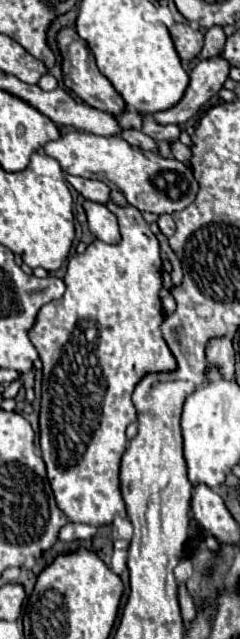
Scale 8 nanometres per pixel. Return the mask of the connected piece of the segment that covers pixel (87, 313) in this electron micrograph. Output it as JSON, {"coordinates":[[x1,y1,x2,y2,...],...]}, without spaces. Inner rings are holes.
{"coordinates":[[109,202,107,208,117,212,123,236,121,242,111,246,95,240,83,254,71,256,63,280,67,286,65,294,39,310,37,324,29,332,43,362,39,444,57,506,69,522,97,528,111,524,115,516,125,516,125,504,119,492,119,464,127,448,125,430,131,422,137,422,131,394,143,376,151,372,173,372,177,368,175,356,159,328,165,320,159,300,159,290,163,288,159,242,137,208,119,208,113,202]]}

